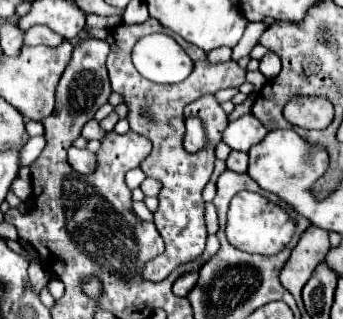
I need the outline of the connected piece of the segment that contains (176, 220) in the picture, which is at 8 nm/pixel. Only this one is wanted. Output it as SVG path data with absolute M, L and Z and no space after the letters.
M148 19L146 23L140 25L116 25L110 35L108 35L108 43L110 43L110 53L106 59L106 67L108 67L108 75L110 75L110 83L112 83L112 91L120 93L124 97L124 103L128 105L130 113L128 113L128 121L130 121L130 129L134 133L140 133L144 137L148 137L152 141L152 151L150 155L142 161L140 169L148 175L154 177L158 181L162 181L162 191L158 195L160 199L160 207L156 211L156 225L160 235L164 237L166 243L166 251L154 259L150 259L144 269L142 269L142 277L148 281L162 281L166 279L180 263L188 263L192 259L196 259L198 255L202 255L204 245L206 245L206 225L204 225L204 201L202 201L202 189L204 185L210 181L212 169L214 169L214 159L216 159L216 146L207 146L203 150L198 151L196 155L190 155L184 151L182 147L182 127L184 127L184 107L192 101L196 101L198 97L206 95L206 93L216 93L220 89L226 87L240 87L246 81L246 71L242 71L234 61L228 63L218 63L212 65L204 51L196 45L184 43L184 51L190 55L190 59L194 61L194 71L188 75L186 81L178 83L178 85L156 85L150 83L148 79L142 79L132 65L130 59L130 51L136 45L136 41L144 35L150 35L154 31L166 31L166 27L162 27L156 19Z

